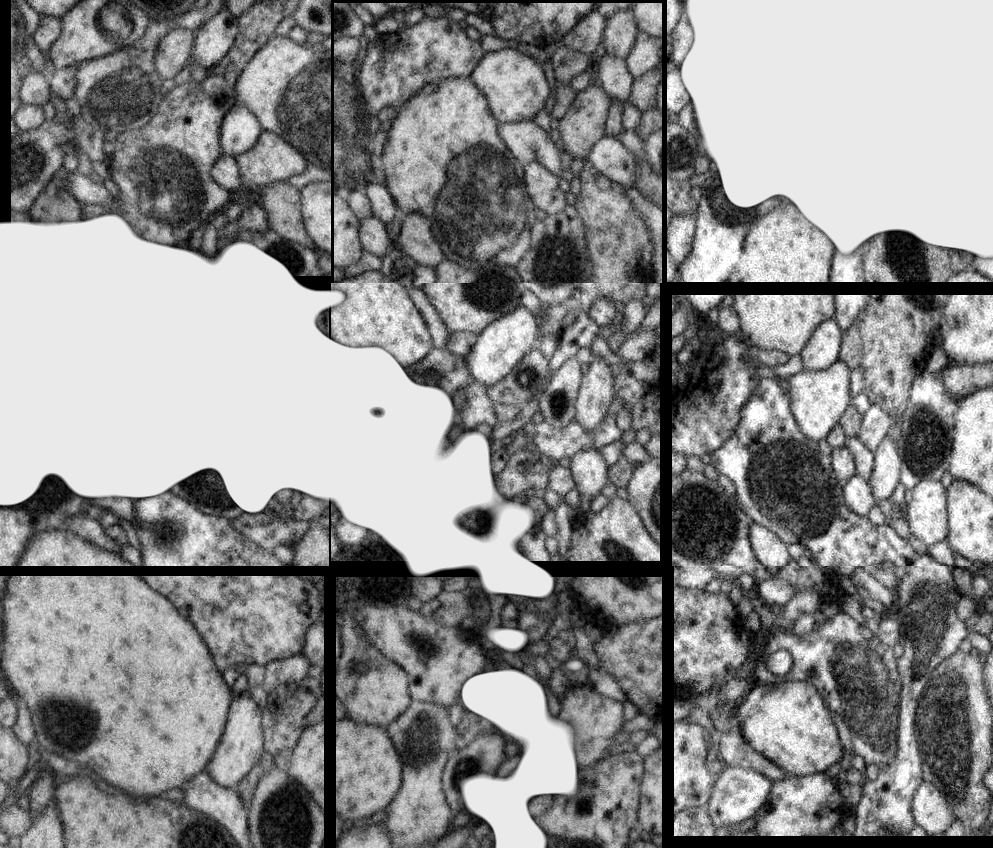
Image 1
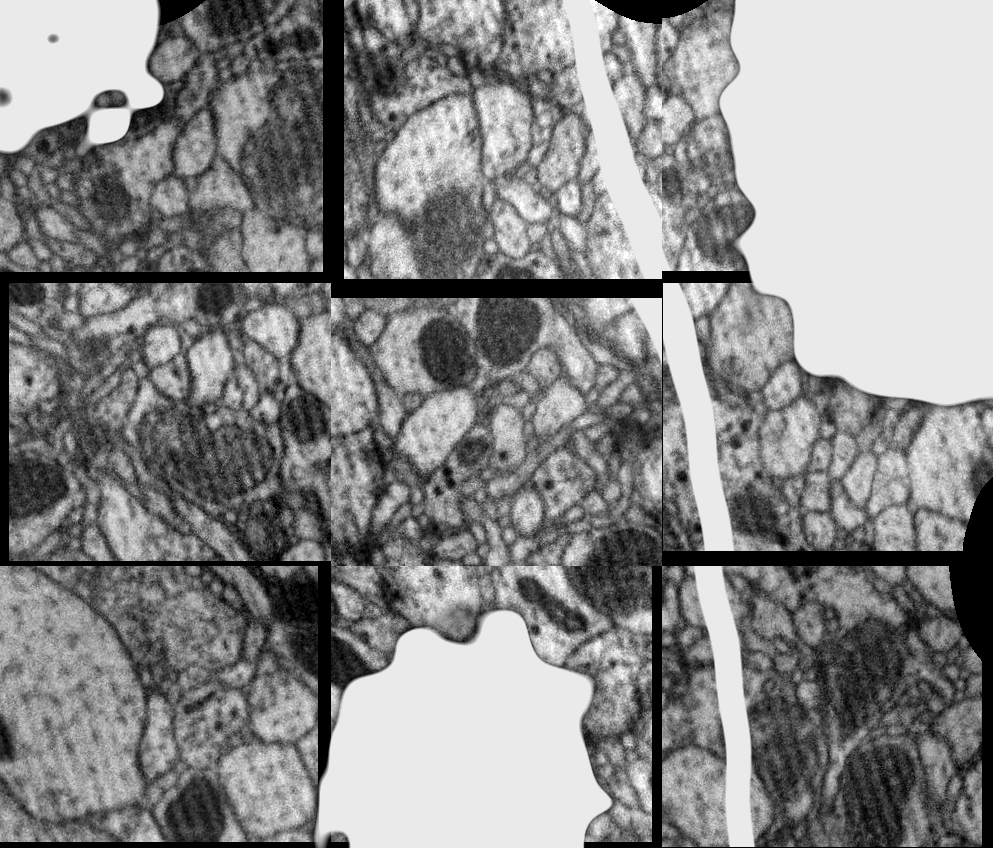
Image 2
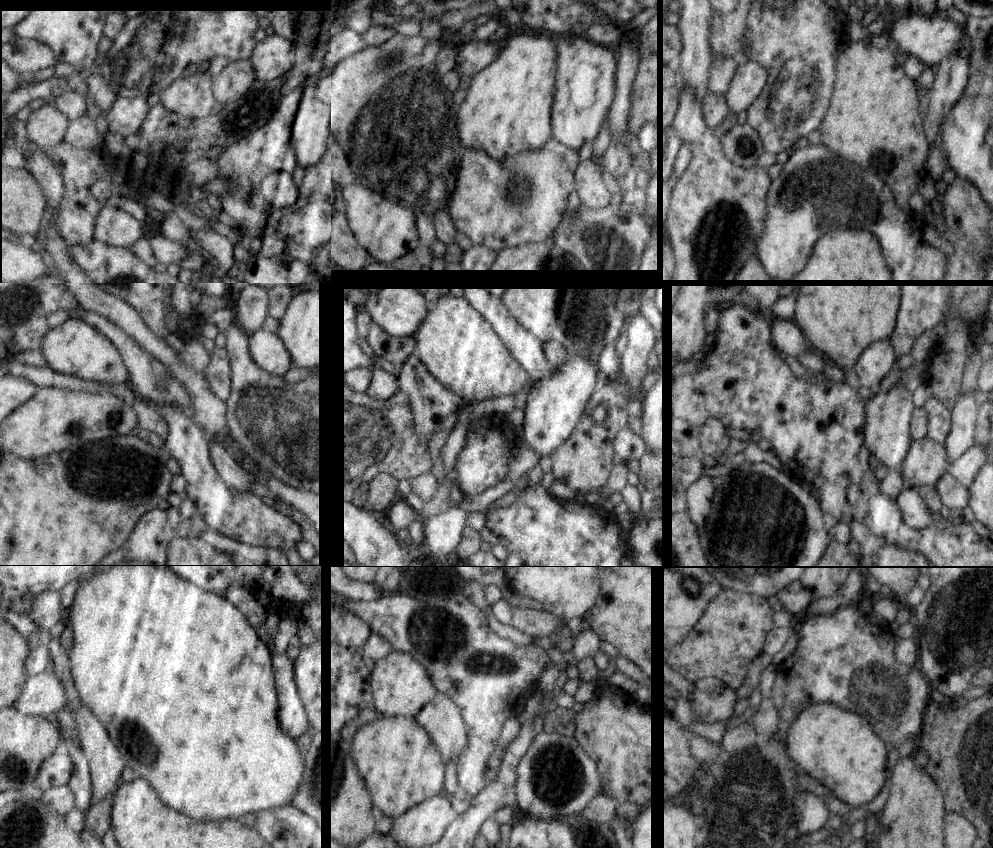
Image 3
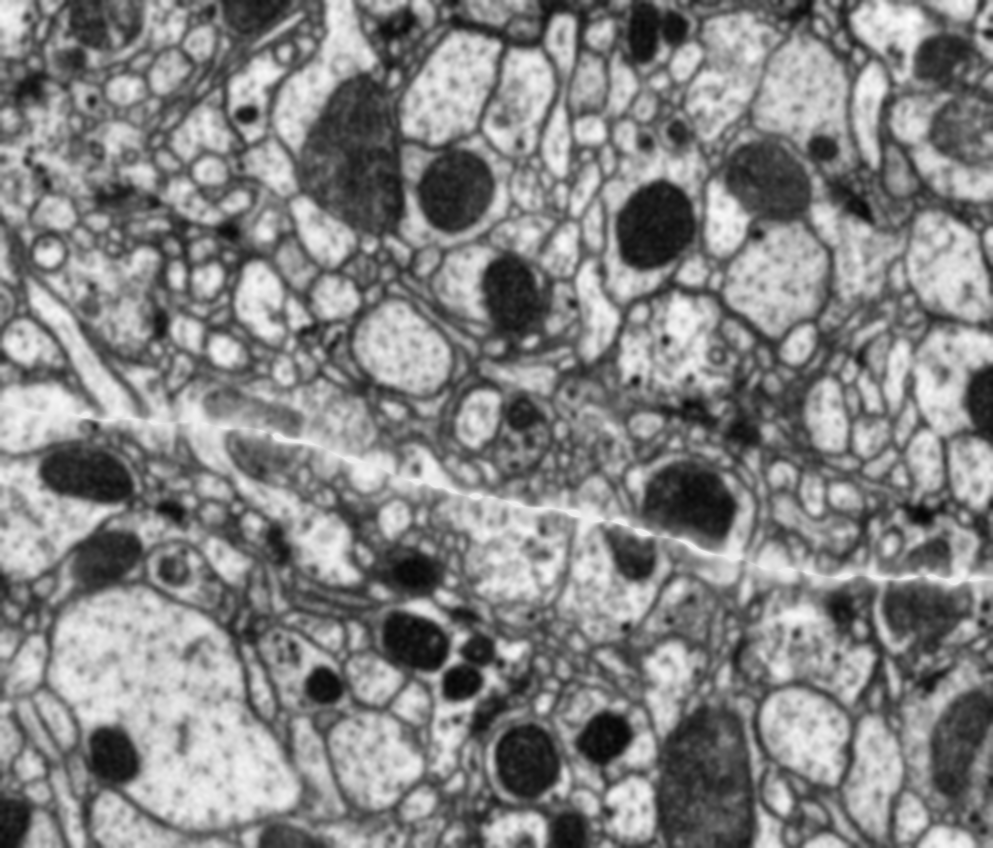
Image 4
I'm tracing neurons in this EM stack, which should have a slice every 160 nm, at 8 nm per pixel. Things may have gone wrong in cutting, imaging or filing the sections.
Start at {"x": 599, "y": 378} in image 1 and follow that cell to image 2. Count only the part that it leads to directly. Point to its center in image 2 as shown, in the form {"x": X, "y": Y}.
{"x": 561, "y": 403}

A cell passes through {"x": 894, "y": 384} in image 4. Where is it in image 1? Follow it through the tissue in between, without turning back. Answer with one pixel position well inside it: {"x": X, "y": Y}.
{"x": 884, "y": 477}

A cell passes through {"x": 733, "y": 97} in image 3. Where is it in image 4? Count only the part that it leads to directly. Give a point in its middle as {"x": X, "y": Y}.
{"x": 688, "y": 58}

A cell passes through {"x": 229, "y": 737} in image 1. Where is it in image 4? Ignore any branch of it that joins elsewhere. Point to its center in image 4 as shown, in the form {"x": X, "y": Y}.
{"x": 264, "y": 693}

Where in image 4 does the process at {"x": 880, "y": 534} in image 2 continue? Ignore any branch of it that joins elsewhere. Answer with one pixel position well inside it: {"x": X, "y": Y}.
{"x": 925, "y": 455}

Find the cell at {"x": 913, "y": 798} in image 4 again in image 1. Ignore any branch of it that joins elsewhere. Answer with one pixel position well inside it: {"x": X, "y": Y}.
{"x": 932, "y": 813}

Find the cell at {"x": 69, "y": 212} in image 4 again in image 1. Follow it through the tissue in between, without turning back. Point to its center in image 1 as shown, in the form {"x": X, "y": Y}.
{"x": 57, "y": 212}

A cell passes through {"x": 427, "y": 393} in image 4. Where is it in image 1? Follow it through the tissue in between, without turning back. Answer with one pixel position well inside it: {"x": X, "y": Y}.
{"x": 371, "y": 315}

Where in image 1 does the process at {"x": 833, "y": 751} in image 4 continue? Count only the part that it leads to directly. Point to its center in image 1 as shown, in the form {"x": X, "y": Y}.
{"x": 788, "y": 723}

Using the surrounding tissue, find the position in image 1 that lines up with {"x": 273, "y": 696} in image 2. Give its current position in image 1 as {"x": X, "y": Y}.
{"x": 362, "y": 678}

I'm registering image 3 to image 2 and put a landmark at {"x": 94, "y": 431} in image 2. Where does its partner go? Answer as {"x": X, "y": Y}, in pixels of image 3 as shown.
{"x": 182, "y": 412}

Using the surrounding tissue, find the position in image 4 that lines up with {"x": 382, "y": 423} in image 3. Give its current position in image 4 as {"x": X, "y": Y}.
{"x": 307, "y": 412}

